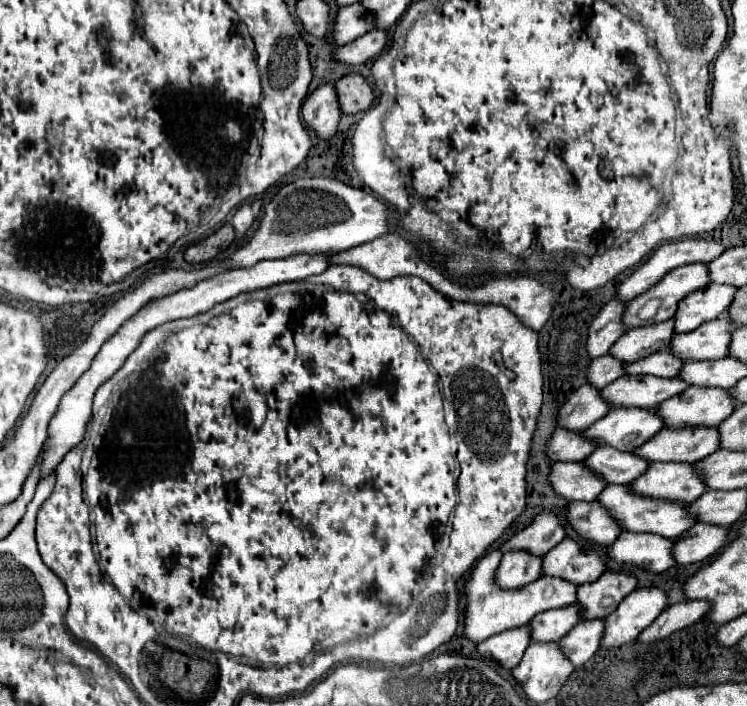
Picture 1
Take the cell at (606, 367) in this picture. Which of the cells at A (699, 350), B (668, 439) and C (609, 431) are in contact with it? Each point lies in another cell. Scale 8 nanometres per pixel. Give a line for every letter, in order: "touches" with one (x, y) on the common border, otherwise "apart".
A: apart
B: apart
C: apart

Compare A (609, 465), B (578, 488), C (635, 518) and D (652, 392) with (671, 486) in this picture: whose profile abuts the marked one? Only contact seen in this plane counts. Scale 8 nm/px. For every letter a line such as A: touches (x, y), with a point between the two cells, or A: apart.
A: touches (642, 473)
B: apart
C: touches (657, 497)
D: apart

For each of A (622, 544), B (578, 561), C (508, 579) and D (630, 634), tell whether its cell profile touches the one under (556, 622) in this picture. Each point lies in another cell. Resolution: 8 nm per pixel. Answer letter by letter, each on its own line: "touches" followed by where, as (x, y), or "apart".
A: apart
B: apart
C: apart
D: apart

